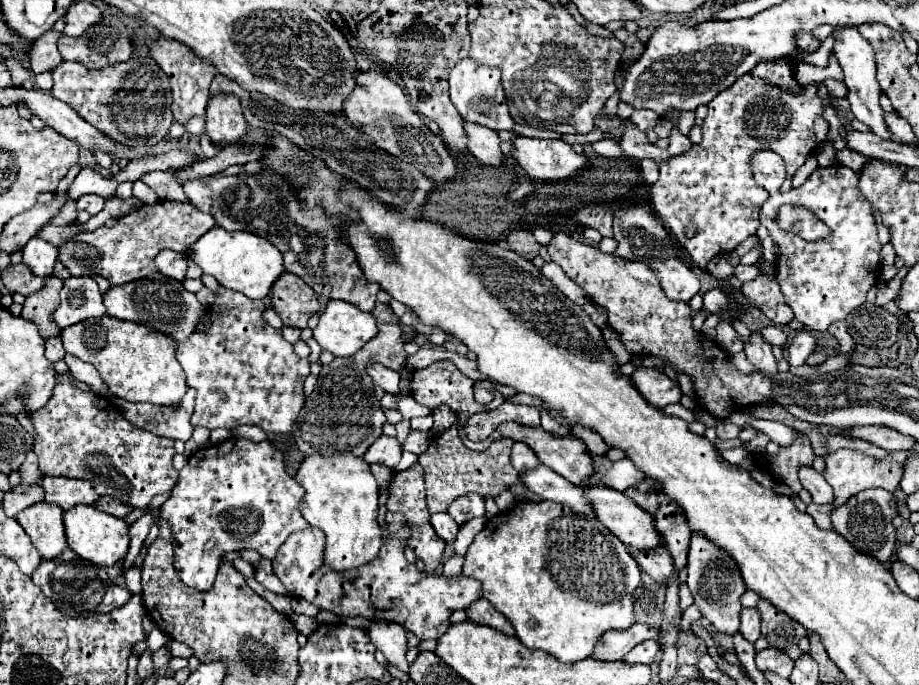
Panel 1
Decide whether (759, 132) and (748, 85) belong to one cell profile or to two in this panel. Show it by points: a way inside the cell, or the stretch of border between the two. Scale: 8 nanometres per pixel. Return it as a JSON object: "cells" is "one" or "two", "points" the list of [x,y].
{"cells":"one","points":[[761,106]]}

